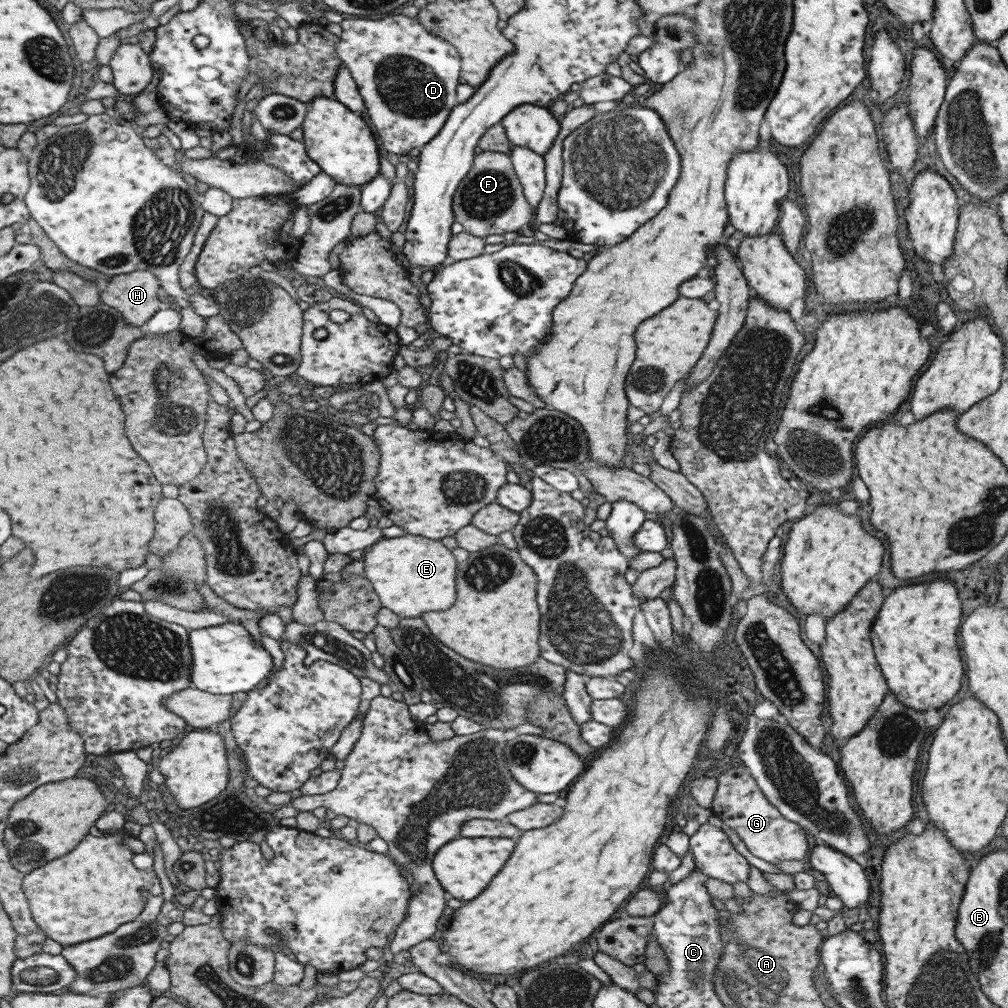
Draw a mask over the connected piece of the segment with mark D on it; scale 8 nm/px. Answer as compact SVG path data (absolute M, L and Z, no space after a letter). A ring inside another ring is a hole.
M398 13L396 15L388 15L383 19L371 20L365 17L344 17L339 23L341 26L341 33L334 44L337 58L343 64L344 68L349 70L356 89L361 95L364 106L364 117L367 119L369 126L373 130L375 139L382 153L385 155L391 154L404 154L408 153L411 148L421 148L426 142L429 142L430 138L433 138L434 134L438 133L438 130L443 126L449 110L451 110L457 103L455 102L455 86L459 84L460 76L460 58L458 50L449 44L445 39L439 38L437 35L429 34L429 31L425 30L425 27L416 19L409 18L405 15Z

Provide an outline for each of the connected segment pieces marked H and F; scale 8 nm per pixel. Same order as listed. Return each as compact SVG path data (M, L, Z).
M147 270L117 274L107 280L105 290L100 293L100 303L117 310L125 324L142 328L151 315L162 308L159 289L159 281Z
M482 151L475 155L469 172L458 184L452 198L452 211L455 222L471 236L484 238L489 234L519 232L521 226L529 223L531 206L525 200L522 186L515 176L511 161L505 153Z

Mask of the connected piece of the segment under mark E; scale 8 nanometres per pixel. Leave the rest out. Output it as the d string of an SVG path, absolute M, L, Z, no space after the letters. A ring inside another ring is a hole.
M403 534L397 538L383 538L363 551L363 571L361 573L375 591L379 602L401 618L419 617L424 612L445 610L456 597L457 562L451 551L441 542L423 536Z

